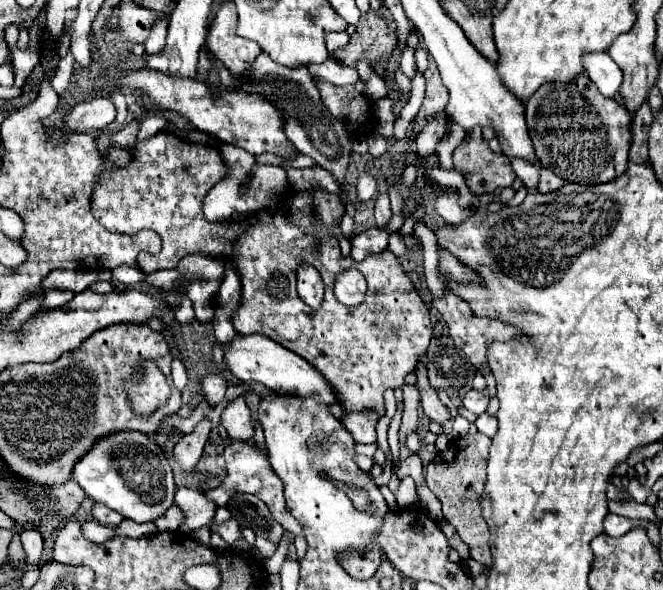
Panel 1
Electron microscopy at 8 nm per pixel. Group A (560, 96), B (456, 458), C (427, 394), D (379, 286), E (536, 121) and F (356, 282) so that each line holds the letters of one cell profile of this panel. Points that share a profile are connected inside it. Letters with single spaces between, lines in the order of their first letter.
A E
B
C
D
F

